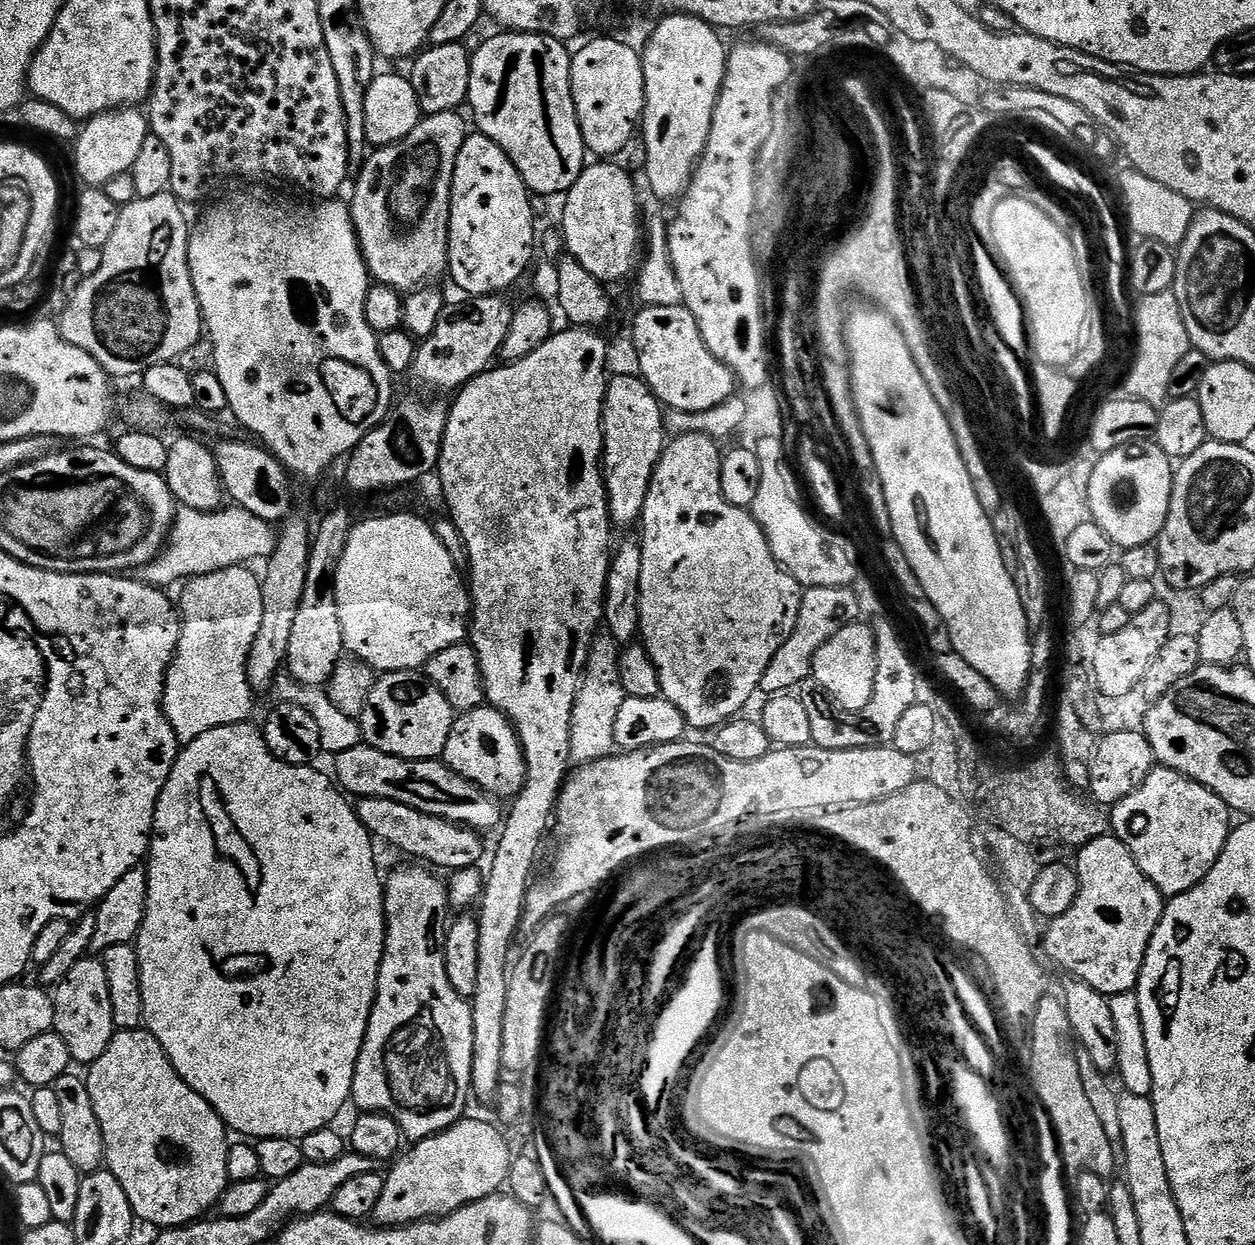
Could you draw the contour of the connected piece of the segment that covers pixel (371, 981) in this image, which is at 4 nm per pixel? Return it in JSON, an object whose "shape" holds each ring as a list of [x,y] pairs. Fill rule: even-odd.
{"shape":[[[252,722],[232,725],[220,725],[216,729],[208,730],[189,744],[179,749],[174,766],[170,770],[170,778],[166,778],[166,786],[156,803],[154,810],[154,822],[152,823],[152,839],[148,845],[146,857],[146,871],[148,873],[148,893],[146,894],[146,910],[142,918],[140,933],[136,935],[134,947],[138,954],[138,966],[140,967],[140,985],[142,986],[142,1006],[144,1007],[143,1027],[166,1050],[174,1070],[184,1081],[190,1085],[196,1093],[224,1120],[225,1125],[233,1133],[241,1132],[244,1136],[252,1136],[256,1140],[266,1138],[286,1138],[287,1140],[301,1141],[306,1134],[314,1134],[314,1130],[322,1130],[333,1123],[332,1119],[339,1114],[352,1099],[352,1083],[354,1082],[354,1070],[360,1057],[360,1051],[366,1038],[368,1019],[372,1013],[372,1003],[376,1000],[376,983],[380,973],[380,963],[384,957],[384,933],[386,921],[384,918],[384,884],[382,876],[376,873],[376,856],[372,853],[373,837],[364,829],[364,823],[356,816],[355,807],[350,803],[349,797],[331,779],[328,780],[316,769],[316,766],[306,764],[287,764],[276,757],[266,746],[264,733]]]}

